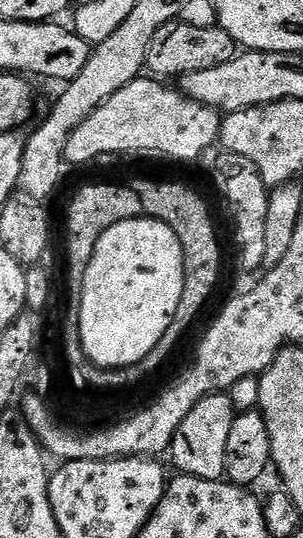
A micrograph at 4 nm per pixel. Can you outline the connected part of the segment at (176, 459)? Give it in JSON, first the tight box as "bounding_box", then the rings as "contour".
{"bounding_box":[171,393,235,481],"contour":[[[228,393],[203,396],[203,400],[199,400],[191,412],[187,412],[183,424],[179,424],[173,437],[171,455],[174,464],[178,466],[176,469],[199,480],[222,481],[227,468],[227,439],[231,436],[234,417],[235,411]]]}

